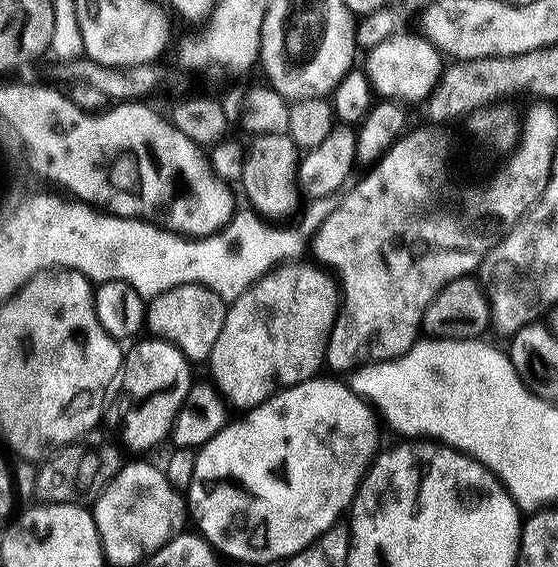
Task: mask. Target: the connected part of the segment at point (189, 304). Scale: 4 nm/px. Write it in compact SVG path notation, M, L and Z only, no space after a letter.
M178 285L147 301L145 329L152 338L176 345L186 355L188 361L192 363L206 362L213 351L213 343L217 343L217 335L221 335L221 327L225 323L226 314L225 301L211 289L206 289L204 285Z

